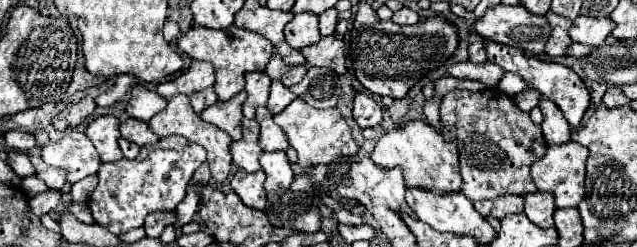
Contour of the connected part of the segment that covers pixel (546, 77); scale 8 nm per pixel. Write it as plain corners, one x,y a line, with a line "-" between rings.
485,40
485,52
487,52
487,60
493,62
493,64
499,64
503,70
507,72
513,72
513,74
519,74
529,88
535,88
541,96
553,100
563,116
567,118
567,122
577,128
587,106
589,106
589,92
585,88
585,84
581,82
581,78
567,66
563,64
555,64
555,62
543,62
543,60
537,60
537,58
529,58
525,56
525,52
521,52
519,48
509,48
505,44
497,44
497,42
491,42
491,40

